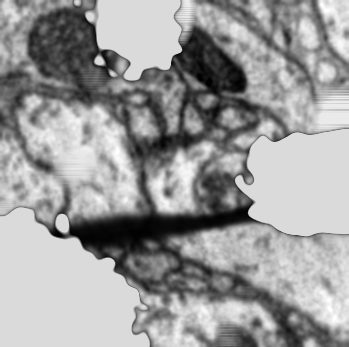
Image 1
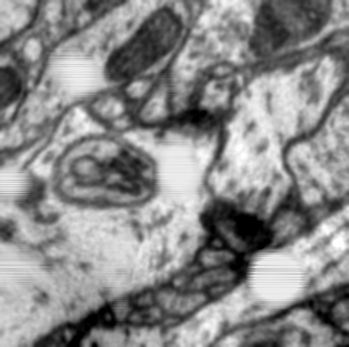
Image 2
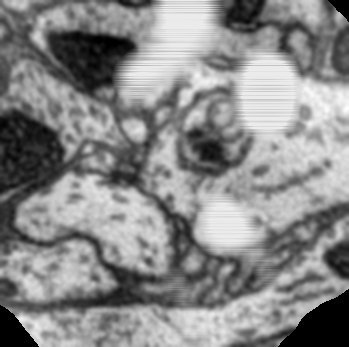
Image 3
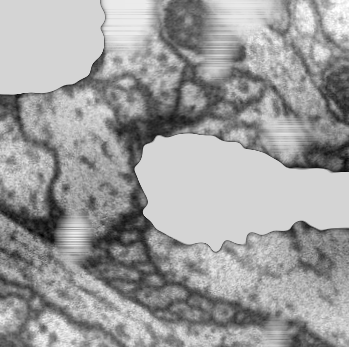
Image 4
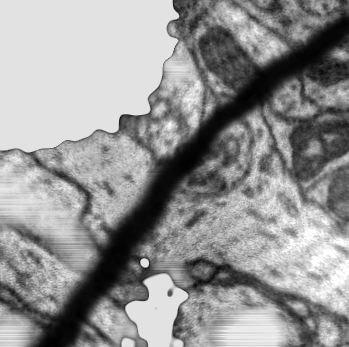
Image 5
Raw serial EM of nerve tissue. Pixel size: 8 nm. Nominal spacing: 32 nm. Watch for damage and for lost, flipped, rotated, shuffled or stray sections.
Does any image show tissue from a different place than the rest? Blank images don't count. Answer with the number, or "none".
none

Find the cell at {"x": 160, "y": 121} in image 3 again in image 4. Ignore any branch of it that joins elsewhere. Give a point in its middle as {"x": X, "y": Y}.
{"x": 225, "y": 109}

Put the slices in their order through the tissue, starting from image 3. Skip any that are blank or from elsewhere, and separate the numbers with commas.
3, 4, 1, 2, 5

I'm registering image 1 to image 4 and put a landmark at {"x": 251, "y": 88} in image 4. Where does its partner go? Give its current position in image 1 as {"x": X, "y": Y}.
{"x": 247, "y": 115}

